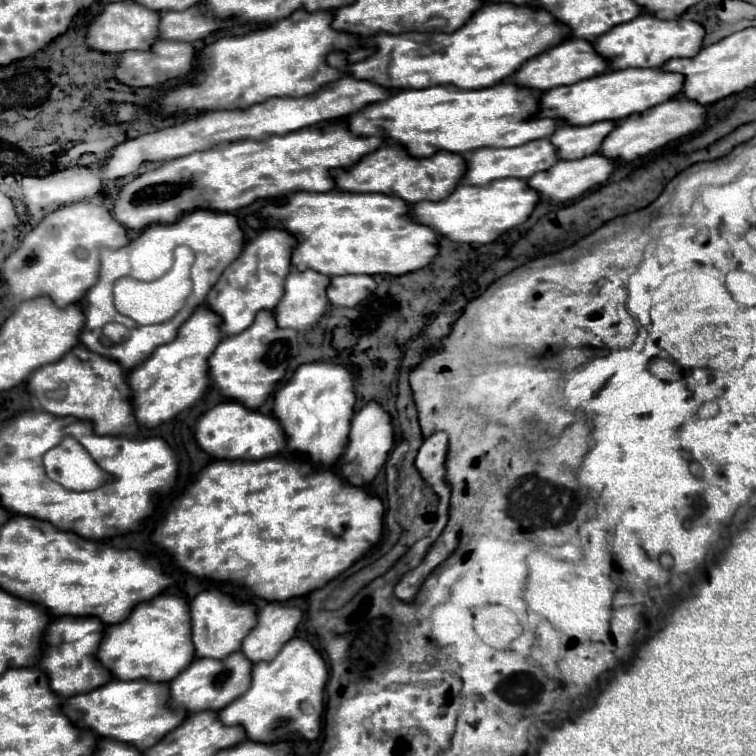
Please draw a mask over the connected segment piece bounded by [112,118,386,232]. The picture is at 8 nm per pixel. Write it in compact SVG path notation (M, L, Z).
M342 120L326 122L320 126L308 126L302 130L288 132L284 136L268 136L264 140L240 140L232 144L224 144L218 148L192 152L182 158L174 158L170 162L164 162L160 168L150 170L142 176L136 176L132 182L122 186L118 200L114 202L114 218L124 224L130 230L144 230L150 224L170 224L176 222L178 216L196 210L196 208L210 208L218 212L234 212L238 208L250 206L254 200L276 200L284 198L296 192L330 192L336 188L332 170L342 168L348 170L352 164L356 164L366 154L374 152L386 142L384 136L356 136L348 132L348 124Z

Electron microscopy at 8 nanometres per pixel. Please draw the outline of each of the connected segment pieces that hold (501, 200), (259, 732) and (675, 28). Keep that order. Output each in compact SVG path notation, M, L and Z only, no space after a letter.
M502 178L494 180L486 186L470 186L458 184L456 190L438 202L418 202L412 206L410 216L420 224L432 226L440 236L450 238L454 242L476 242L476 244L490 244L508 232L514 226L524 224L534 206L538 204L540 196L528 188L526 180L516 178Z
M292 638L284 648L278 652L278 656L270 662L260 662L252 670L252 684L248 692L244 692L240 698L230 702L222 712L220 720L228 726L242 724L246 728L246 734L250 740L256 742L280 742L290 738L304 738L304 740L316 740L320 734L320 718L324 712L324 686L328 680L328 668L320 652L304 638Z
M648 12L640 14L632 22L618 24L612 32L600 36L594 44L596 52L610 62L610 70L620 68L660 68L672 58L688 58L700 52L704 40L704 26L694 20L660 20Z

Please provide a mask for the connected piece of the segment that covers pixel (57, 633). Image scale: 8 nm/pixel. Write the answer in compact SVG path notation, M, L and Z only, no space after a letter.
M62 616L54 618L46 632L46 652L40 660L40 666L50 678L52 690L64 698L78 696L80 692L90 692L92 688L98 688L100 684L106 684L112 680L110 670L106 670L100 660L96 658L100 640L104 636L106 624L102 620L96 620L92 616L86 618L74 618L74 616Z

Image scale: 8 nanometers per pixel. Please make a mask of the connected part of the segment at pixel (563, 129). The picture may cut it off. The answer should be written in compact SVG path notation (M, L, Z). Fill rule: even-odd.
M562 124L554 136L552 144L558 148L562 160L576 160L600 150L600 140L612 132L616 124L590 124L590 126L570 126Z

